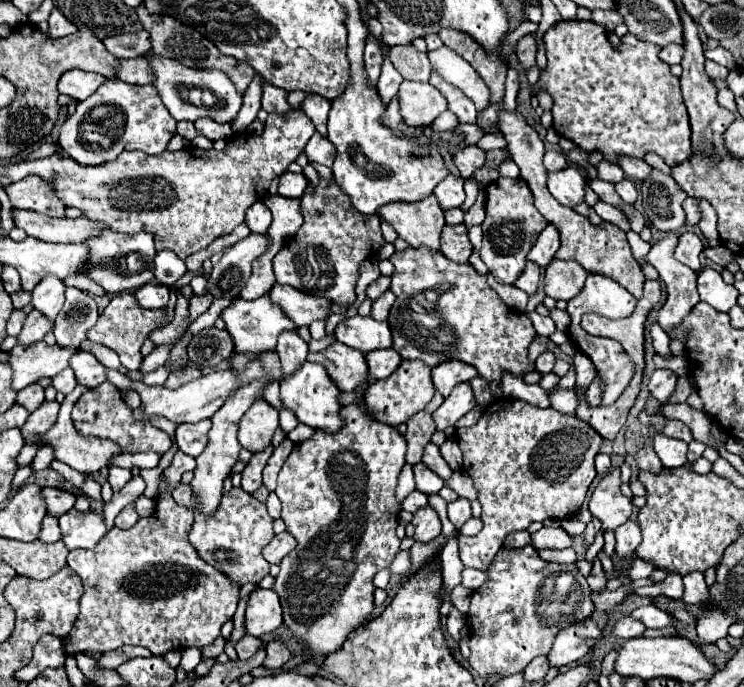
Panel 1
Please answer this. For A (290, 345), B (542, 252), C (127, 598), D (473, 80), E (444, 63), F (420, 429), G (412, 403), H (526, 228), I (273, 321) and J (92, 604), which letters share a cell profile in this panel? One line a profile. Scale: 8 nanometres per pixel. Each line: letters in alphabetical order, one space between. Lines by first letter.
A
B
C J
D E
F
G
H
I

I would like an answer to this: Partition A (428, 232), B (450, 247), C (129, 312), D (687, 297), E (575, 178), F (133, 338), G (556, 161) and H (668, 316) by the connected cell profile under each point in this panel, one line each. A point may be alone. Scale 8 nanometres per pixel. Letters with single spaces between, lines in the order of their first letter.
A
B
C F
D H
E
G

